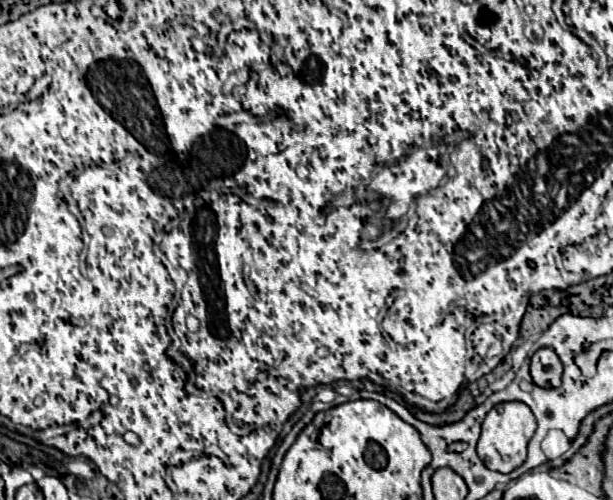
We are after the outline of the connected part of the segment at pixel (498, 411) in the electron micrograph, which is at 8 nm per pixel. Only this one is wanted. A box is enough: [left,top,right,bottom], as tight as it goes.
[477,401,537,473]

